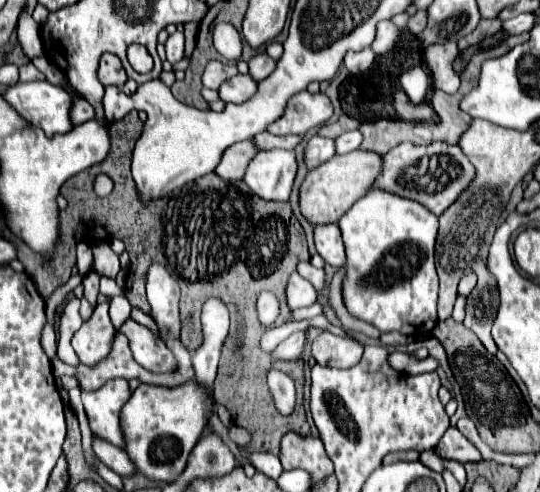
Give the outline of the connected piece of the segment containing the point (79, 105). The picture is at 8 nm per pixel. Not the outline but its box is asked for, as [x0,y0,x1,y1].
[63,85,95,125]

